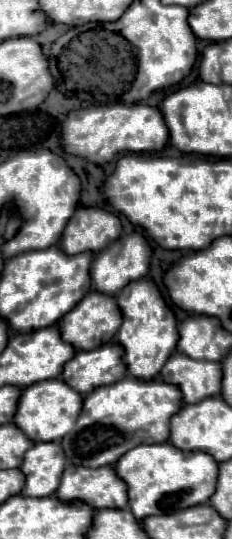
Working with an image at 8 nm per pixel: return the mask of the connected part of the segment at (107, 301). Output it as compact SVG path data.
M91 290L61 322L61 336L77 350L93 350L111 342L121 326L121 310L113 296Z

